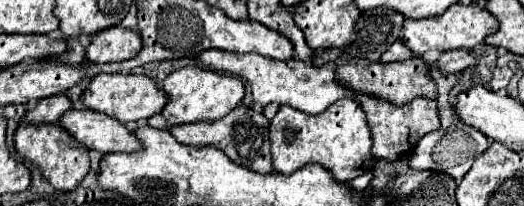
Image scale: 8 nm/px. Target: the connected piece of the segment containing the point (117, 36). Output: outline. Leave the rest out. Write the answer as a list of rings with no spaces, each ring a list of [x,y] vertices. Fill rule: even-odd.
[[[111,26],[93,36],[87,48],[87,60],[95,64],[121,62],[129,56],[135,56],[141,50],[141,36],[137,30]]]

